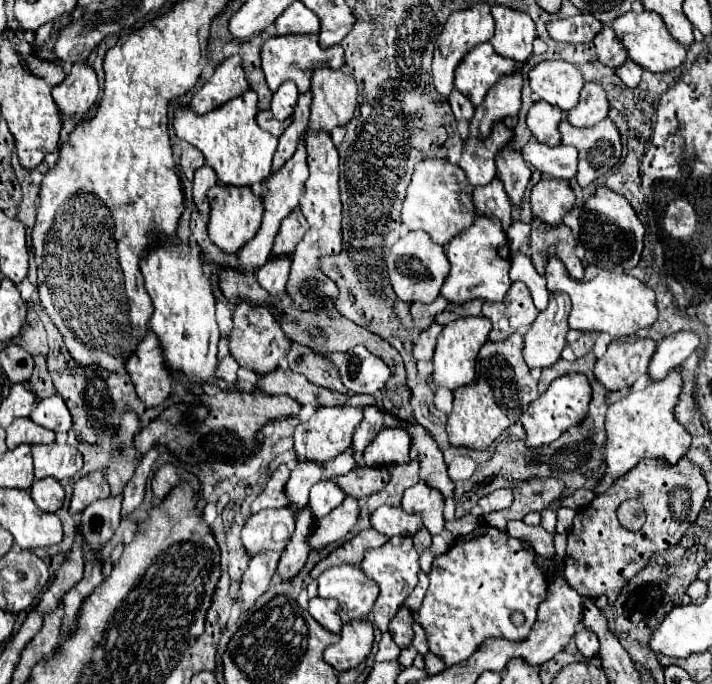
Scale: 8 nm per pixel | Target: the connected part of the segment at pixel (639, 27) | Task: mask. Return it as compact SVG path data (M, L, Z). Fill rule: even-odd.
M630 11L622 15L620 19L614 19L612 29L616 37L620 39L620 43L624 45L624 49L628 51L628 59L646 71L652 71L652 73L668 71L668 69L678 67L686 59L686 49L682 49L682 45L672 39L672 35L666 31L662 23L662 17L658 17L656 13L650 13L650 11L632 13Z

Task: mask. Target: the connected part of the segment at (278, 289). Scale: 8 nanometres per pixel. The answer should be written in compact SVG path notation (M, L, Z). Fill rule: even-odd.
M282 255L278 259L270 259L266 263L266 267L260 267L256 271L256 277L260 281L260 285L272 293L272 295L278 295L284 291L286 287L286 281L288 281L288 271L290 271L290 255Z

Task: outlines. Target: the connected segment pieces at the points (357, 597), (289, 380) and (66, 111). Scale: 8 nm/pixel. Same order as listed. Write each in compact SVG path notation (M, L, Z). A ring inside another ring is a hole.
M332 567L318 577L318 595L332 597L340 603L344 623L366 619L378 597L378 585L364 575L360 567Z
M278 367L278 371L270 371L270 375L258 375L256 387L264 393L270 395L290 395L296 399L300 405L314 405L314 407L324 407L324 405L374 405L372 395L354 395L346 397L340 393L332 393L324 387L318 387L310 383L304 375L298 375L290 369Z
M88 61L72 65L66 79L52 89L52 97L62 115L74 115L84 119L98 99L98 77Z

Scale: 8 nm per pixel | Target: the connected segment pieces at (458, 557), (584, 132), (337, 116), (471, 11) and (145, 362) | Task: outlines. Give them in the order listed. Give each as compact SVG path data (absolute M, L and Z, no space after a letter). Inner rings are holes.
M478 525L472 533L456 537L452 547L432 561L432 569L428 573L430 587L422 601L422 607L414 611L414 621L420 623L426 631L428 649L438 655L446 667L466 661L486 639L510 639L524 641L536 621L536 609L546 599L548 579L542 567L536 563L536 553L532 547L524 547L524 539L514 539L504 529L496 529L490 525ZM518 609L526 615L524 625L516 627L510 621L512 611Z
M608 117L586 129L578 129L562 119L558 131L562 145L574 145L578 149L576 179L582 187L604 177L620 159L620 133Z
M318 67L312 75L312 117L308 131L332 131L338 125L346 125L358 105L358 89L354 77L344 71L330 71L330 67Z
M476 3L474 7L468 7L466 11L456 11L448 17L444 31L438 37L438 47L434 51L434 61L432 61L432 75L434 75L434 85L442 97L448 97L452 87L454 87L454 71L462 57L476 45L486 43L492 39L494 33L494 19L490 13L488 3Z
M148 329L142 345L138 345L134 355L126 361L126 371L130 373L136 393L146 407L164 403L172 391L172 375L164 365L166 363L162 363L162 347L158 347L158 337Z

